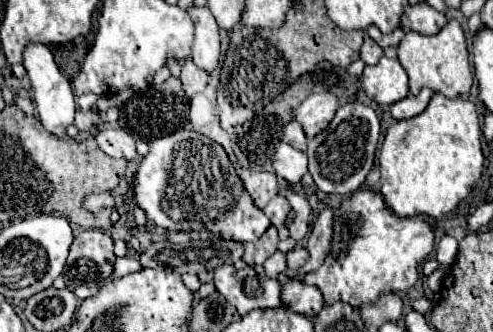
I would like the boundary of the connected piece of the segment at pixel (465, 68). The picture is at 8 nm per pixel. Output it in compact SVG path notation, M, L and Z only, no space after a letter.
M448 21L446 27L436 35L420 35L416 31L408 31L398 45L398 61L408 73L410 93L418 95L422 87L430 87L436 93L442 93L450 99L460 97L470 91L474 83L474 73L470 64L468 43L458 21Z

